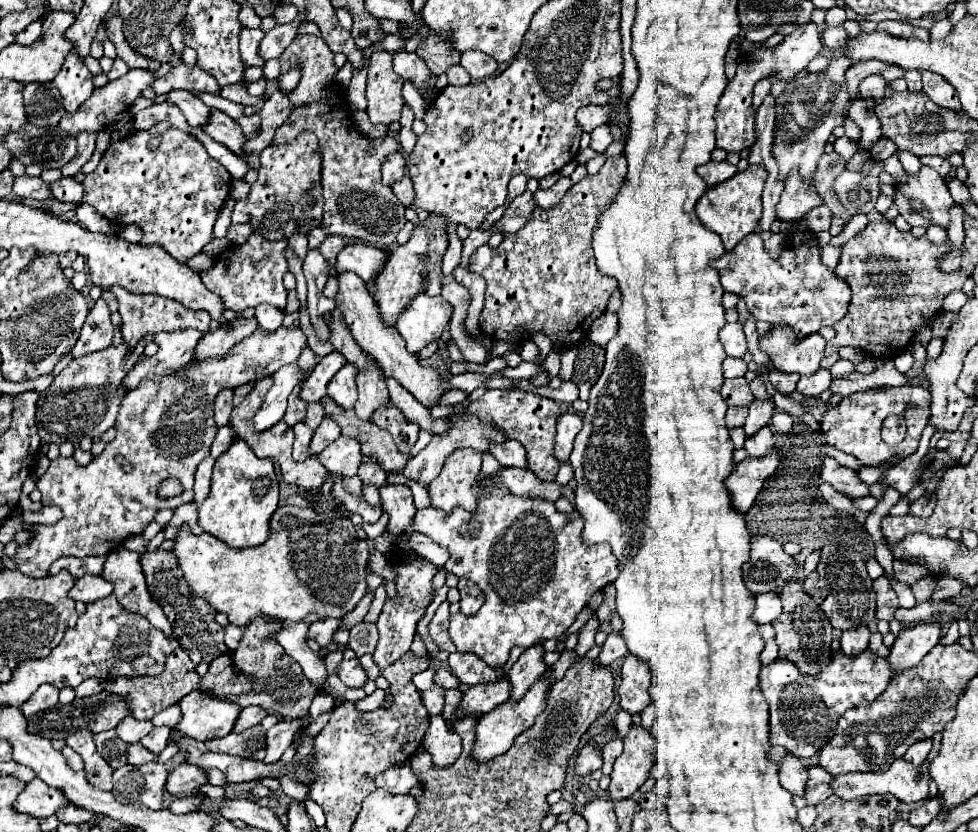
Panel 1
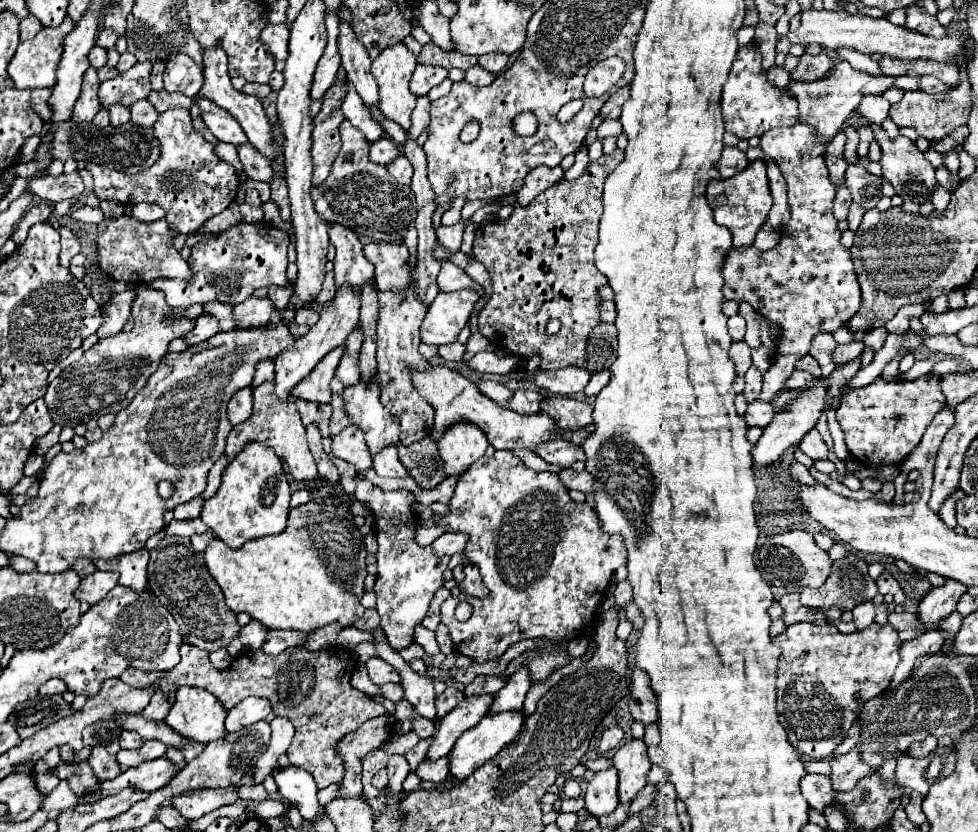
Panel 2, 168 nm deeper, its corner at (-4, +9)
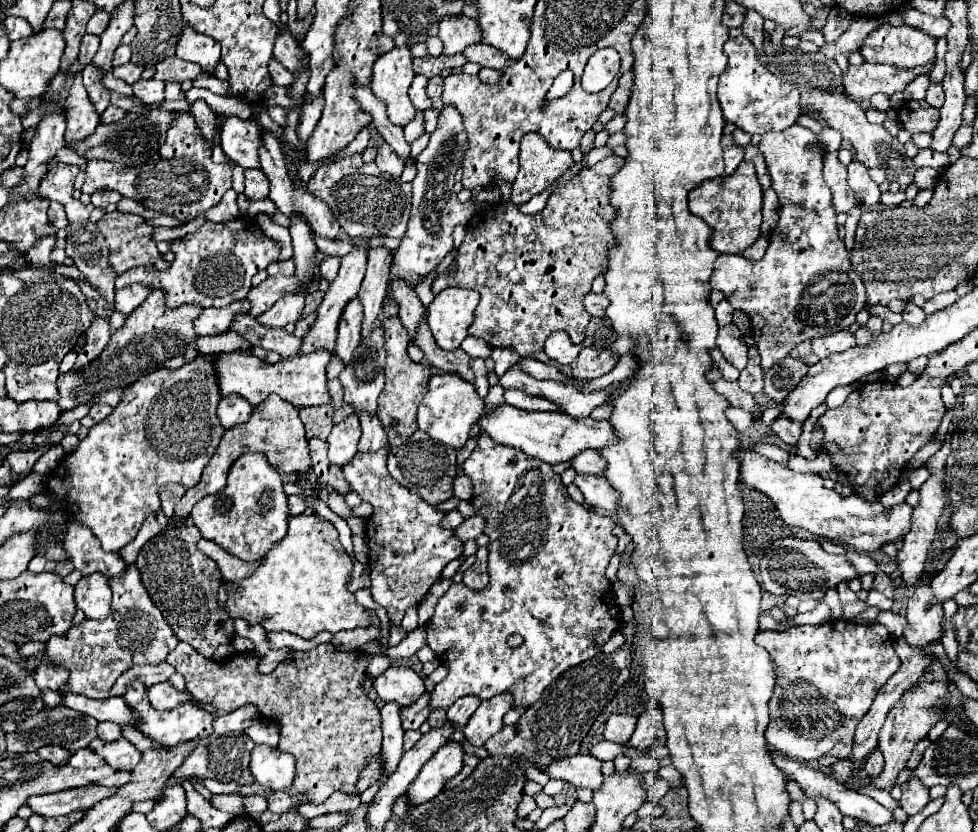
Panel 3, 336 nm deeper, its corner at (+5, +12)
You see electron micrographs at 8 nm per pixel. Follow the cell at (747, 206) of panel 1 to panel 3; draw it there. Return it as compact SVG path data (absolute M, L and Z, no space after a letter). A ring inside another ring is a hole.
M742 161L734 175L716 177L708 183L704 181L700 187L690 191L688 207L712 227L714 233L710 247L716 253L744 253L760 237L762 225L762 187L756 179L754 165L750 161Z

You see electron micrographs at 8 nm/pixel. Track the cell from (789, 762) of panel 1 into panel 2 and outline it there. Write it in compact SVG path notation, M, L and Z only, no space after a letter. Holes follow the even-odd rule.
M805 774L801 778L801 794L809 802L809 806L815 808L815 810L819 810L819 812L823 812L825 806L831 806L835 802L835 798L833 798L831 792L833 792L833 788L831 788L829 776Z

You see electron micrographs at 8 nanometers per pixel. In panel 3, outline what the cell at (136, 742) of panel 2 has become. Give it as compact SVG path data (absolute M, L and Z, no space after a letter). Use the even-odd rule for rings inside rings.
M98 723L98 737L104 741L114 741L114 739L120 739L122 733L116 723Z

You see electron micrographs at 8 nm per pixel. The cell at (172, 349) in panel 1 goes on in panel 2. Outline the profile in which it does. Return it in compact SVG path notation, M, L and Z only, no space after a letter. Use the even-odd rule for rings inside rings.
M203 314L203 316L199 316L199 318L197 318L197 322L195 322L193 330L191 330L191 332L187 332L187 334L183 336L183 340L185 340L187 344L199 344L199 342L205 342L207 338L215 336L217 332L219 332L217 318L209 316L209 314Z

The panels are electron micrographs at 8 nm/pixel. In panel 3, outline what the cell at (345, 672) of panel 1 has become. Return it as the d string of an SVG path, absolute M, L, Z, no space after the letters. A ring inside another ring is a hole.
M388 667L376 681L374 689L384 703L398 703L400 707L410 707L426 693L424 681L408 667Z

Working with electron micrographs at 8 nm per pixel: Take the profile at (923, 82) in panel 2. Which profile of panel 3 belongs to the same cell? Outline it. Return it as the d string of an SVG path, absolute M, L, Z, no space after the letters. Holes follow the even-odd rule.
M930 85L928 87L928 97L926 97L926 103L930 103L932 107L942 107L942 99L944 99L944 91L942 91L942 85Z

